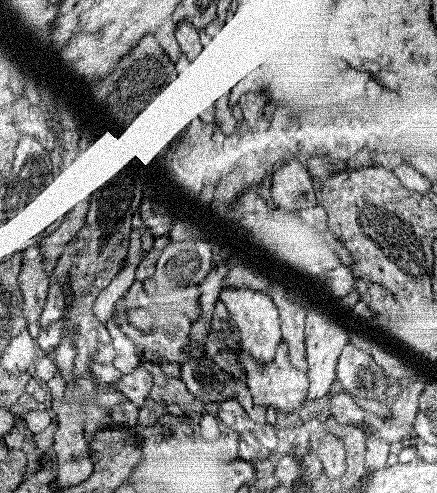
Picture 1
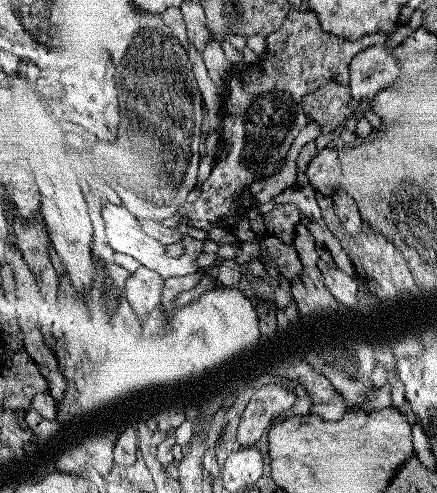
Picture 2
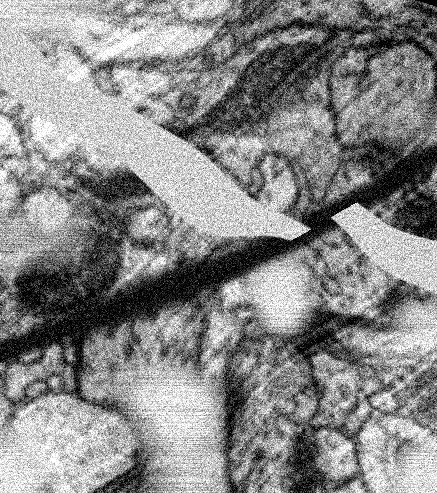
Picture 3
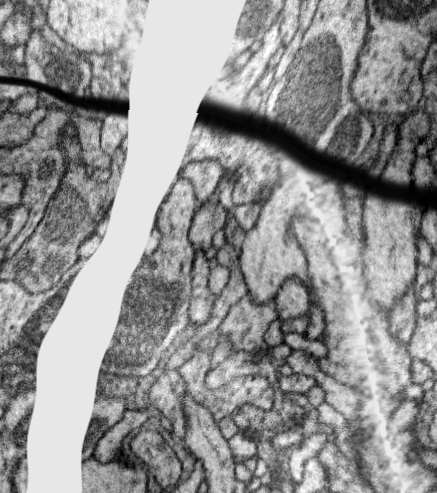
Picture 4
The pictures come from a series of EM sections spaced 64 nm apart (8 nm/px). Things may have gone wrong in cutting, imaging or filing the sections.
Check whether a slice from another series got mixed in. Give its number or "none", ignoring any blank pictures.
3

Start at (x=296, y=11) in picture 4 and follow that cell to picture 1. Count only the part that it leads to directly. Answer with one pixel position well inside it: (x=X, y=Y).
(x=188, y=39)

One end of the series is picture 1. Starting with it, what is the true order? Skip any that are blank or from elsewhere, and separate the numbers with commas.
1, 2, 4

